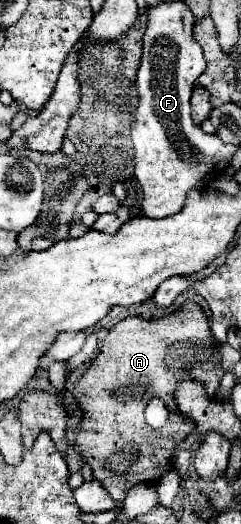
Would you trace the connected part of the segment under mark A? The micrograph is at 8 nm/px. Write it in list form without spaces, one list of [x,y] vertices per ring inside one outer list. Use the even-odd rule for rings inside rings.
[[[186,301],[180,309],[160,319],[156,317],[144,319],[138,315],[126,317],[124,321],[116,323],[108,331],[102,345],[106,345],[106,351],[94,359],[94,363],[86,369],[86,373],[74,385],[74,391],[72,391],[86,413],[86,417],[80,423],[82,429],[78,431],[76,451],[92,467],[94,479],[98,479],[104,485],[104,489],[112,495],[112,499],[122,501],[136,483],[142,483],[142,481],[158,483],[162,475],[172,471],[172,457],[176,455],[178,445],[184,439],[188,439],[188,435],[194,429],[192,423],[188,423],[188,419],[184,419],[182,415],[176,415],[176,403],[172,403],[172,391],[178,381],[196,379],[198,383],[204,383],[208,393],[216,393],[224,375],[222,351],[220,351],[220,343],[210,333],[206,313],[194,301]],[[152,397],[162,399],[170,409],[170,417],[166,425],[160,429],[152,429],[144,419],[144,409]]]

